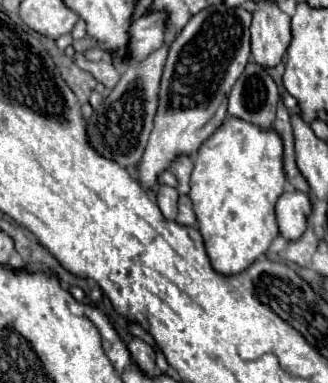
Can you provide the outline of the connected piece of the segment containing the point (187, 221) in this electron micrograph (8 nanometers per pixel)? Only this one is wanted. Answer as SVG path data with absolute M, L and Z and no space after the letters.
M184 195L180 197L176 223L186 225L186 227L196 227L196 215L194 215L194 211L192 211L192 201L190 201L190 197L184 197Z

